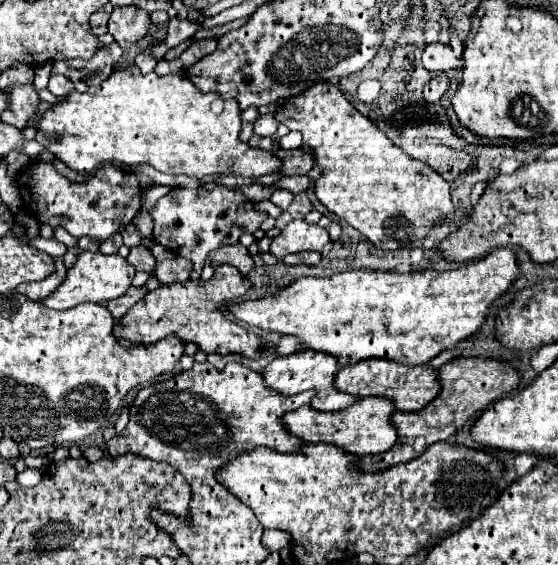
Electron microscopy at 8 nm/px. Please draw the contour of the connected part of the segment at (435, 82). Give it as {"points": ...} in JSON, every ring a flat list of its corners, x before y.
{"points":[[446,75,430,79,430,83,424,87,424,101,426,103,438,103,440,97,448,91,448,85,450,85,450,81]]}

